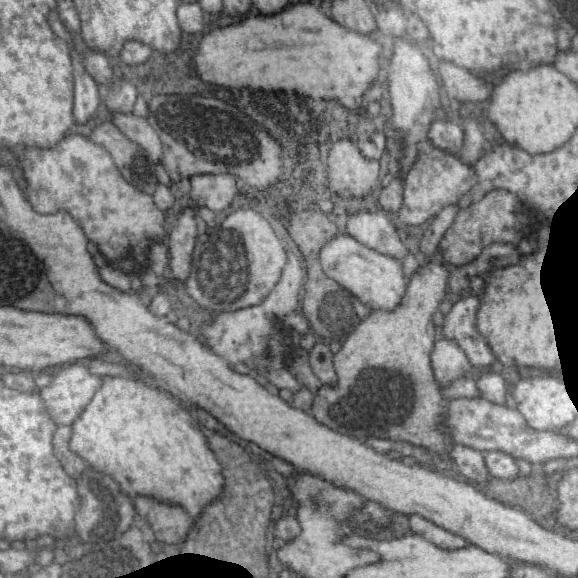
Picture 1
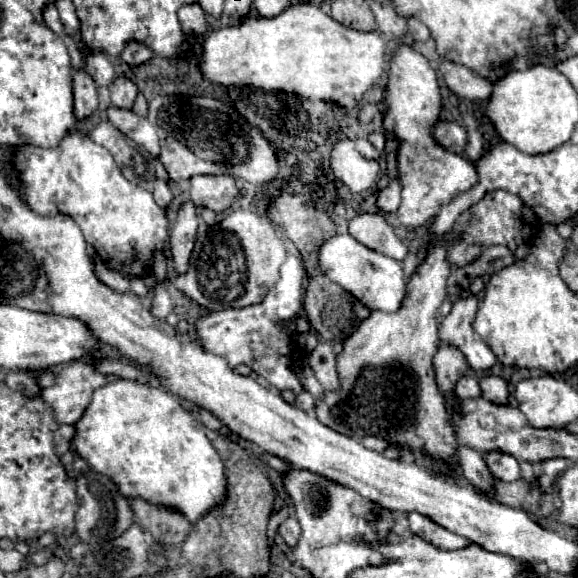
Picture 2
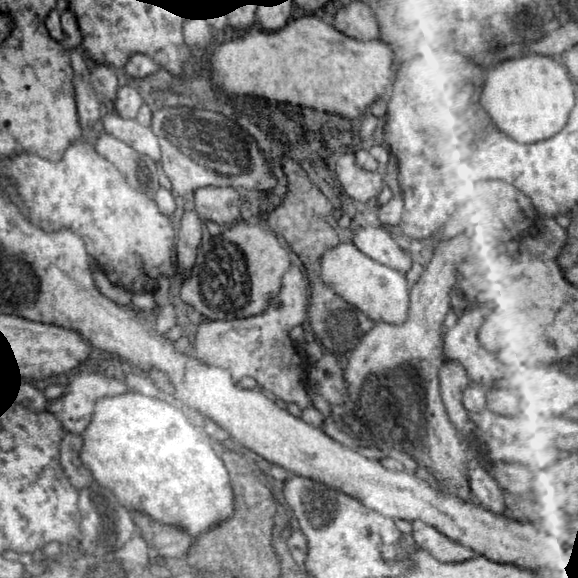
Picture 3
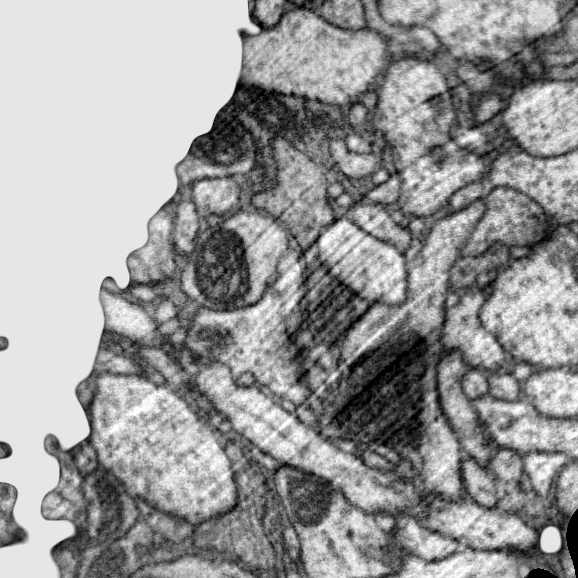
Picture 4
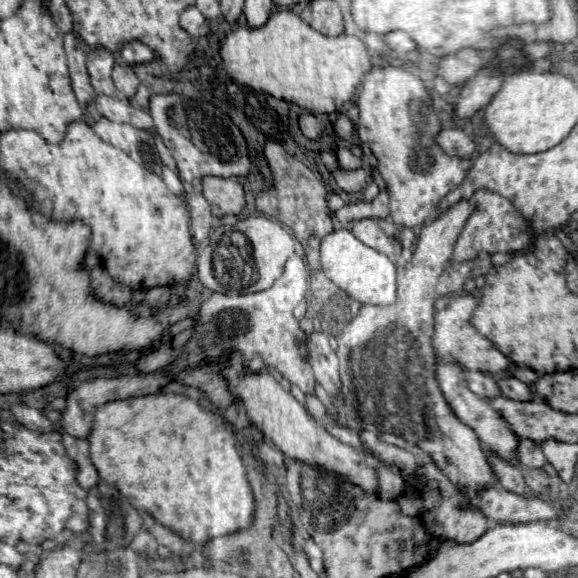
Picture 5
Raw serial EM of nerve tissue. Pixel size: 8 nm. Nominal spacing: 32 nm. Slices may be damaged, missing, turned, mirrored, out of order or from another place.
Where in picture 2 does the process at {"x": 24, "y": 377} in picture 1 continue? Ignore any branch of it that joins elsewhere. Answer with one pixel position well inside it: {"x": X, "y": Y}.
{"x": 19, "y": 381}

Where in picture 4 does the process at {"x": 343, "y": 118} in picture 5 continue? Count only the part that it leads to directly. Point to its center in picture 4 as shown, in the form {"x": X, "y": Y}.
{"x": 358, "y": 112}

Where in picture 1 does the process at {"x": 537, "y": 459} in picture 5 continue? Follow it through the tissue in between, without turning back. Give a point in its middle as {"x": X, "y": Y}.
{"x": 502, "y": 466}

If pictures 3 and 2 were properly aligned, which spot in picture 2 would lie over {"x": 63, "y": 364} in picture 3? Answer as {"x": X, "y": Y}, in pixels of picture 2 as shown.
{"x": 59, "y": 353}

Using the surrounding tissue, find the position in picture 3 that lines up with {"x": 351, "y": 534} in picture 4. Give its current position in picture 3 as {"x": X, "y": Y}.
{"x": 369, "y": 533}

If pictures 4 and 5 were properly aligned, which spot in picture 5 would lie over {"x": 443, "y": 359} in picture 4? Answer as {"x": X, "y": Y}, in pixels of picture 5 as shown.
{"x": 437, "y": 358}

